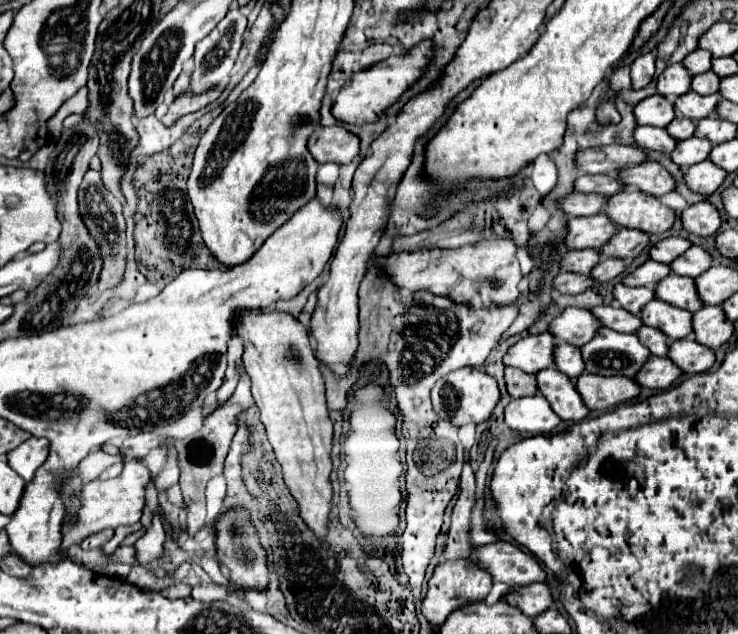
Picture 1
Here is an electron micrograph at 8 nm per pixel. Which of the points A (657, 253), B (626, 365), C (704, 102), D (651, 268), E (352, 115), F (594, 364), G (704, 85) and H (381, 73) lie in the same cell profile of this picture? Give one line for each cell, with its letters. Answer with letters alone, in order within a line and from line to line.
A
B F
C
D
E H
G

